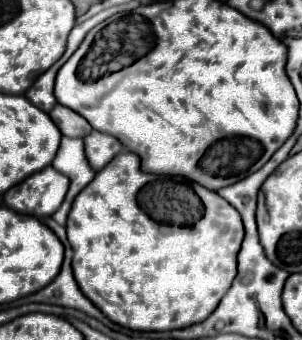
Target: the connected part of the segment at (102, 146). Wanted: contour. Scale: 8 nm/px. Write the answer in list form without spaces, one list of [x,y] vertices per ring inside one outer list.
[[[92,131],[90,135],[86,135],[84,137],[84,147],[86,147],[88,163],[94,171],[100,171],[120,151],[124,151],[124,145],[118,139],[114,139],[112,135],[100,133],[100,131]]]

